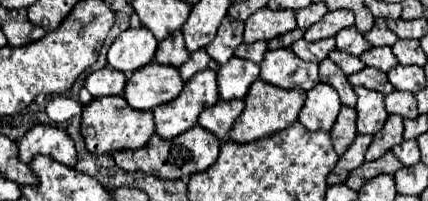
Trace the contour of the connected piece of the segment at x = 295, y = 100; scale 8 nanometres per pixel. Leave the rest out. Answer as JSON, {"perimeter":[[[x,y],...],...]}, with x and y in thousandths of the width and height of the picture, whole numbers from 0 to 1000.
{"perimeter":[[[596,398],[586,418],[577,478],[572,478],[572,547],[549,597],[549,617],[535,647],[535,687],[544,706],[591,706],[614,677],[643,667],[671,627],[680,627],[694,597],[694,567],[713,507],[713,448],[661,448],[647,428],[633,428],[614,398]]]}

